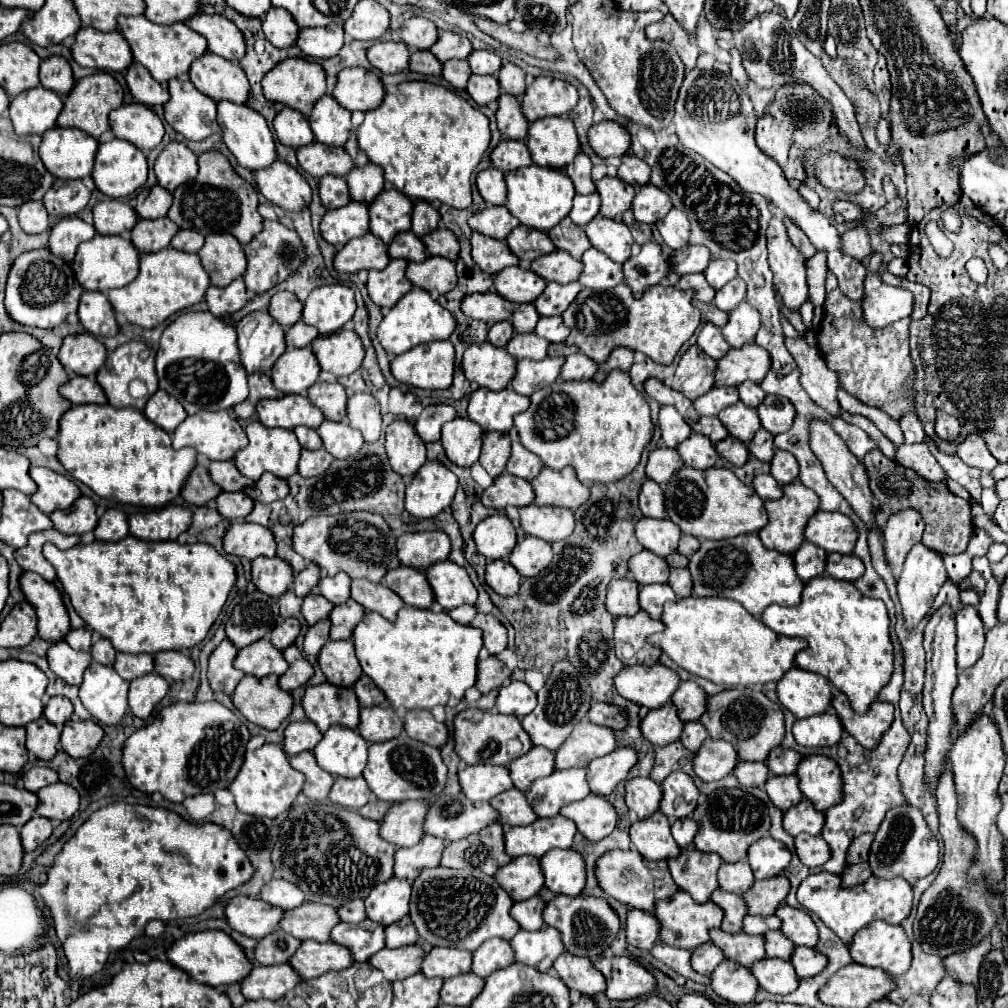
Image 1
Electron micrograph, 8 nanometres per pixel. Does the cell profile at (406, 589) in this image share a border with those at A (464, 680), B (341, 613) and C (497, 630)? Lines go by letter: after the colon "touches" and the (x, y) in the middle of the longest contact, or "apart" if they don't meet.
A: touches (416, 607)
B: apart
C: apart

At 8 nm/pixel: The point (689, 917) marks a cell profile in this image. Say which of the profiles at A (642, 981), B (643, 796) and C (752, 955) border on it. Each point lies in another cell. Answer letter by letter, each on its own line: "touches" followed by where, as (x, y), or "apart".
A: apart
B: apart
C: touches (711, 929)

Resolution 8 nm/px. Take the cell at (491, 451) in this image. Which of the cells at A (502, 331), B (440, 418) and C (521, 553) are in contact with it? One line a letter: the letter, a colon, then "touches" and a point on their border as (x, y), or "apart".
A: apart
B: apart
C: apart

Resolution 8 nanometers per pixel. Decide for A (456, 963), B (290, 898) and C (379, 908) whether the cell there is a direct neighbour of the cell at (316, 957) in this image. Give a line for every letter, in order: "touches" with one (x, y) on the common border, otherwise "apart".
A: apart
B: apart
C: apart

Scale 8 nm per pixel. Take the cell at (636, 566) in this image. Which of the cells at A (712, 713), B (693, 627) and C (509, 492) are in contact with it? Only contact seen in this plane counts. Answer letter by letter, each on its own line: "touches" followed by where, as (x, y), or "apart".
A: apart
B: apart
C: apart

